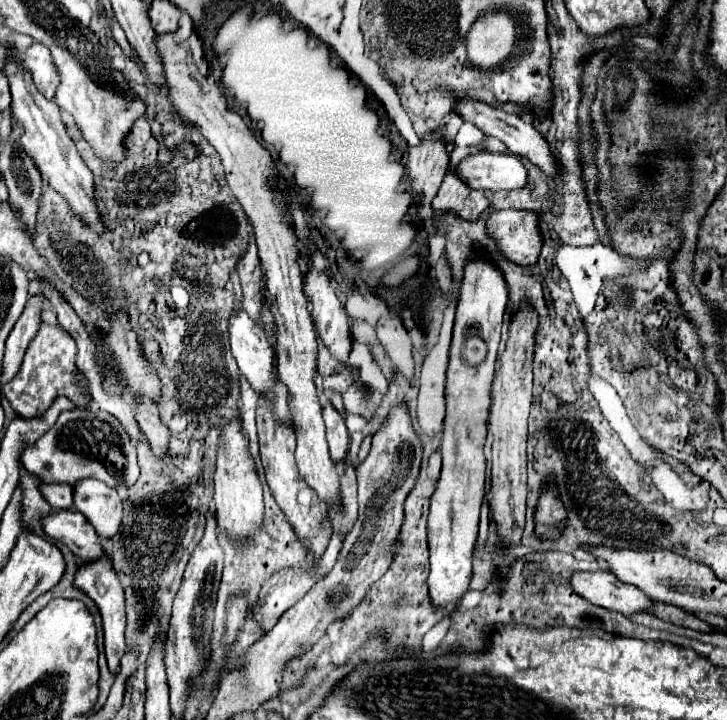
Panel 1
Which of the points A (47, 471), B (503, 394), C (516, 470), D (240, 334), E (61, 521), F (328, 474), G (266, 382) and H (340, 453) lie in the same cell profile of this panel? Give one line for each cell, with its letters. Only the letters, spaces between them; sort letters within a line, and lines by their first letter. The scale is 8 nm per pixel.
A
B C
D G
E
F
H

